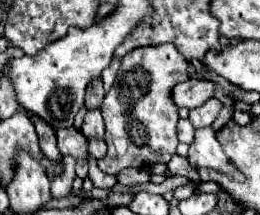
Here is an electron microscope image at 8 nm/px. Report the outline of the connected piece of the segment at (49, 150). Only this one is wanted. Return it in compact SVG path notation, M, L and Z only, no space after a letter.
M45 123L45 133L41 133L41 151L45 153L45 157L53 163L61 161L61 153L57 149L57 139L55 139L55 131L51 129L49 123Z

